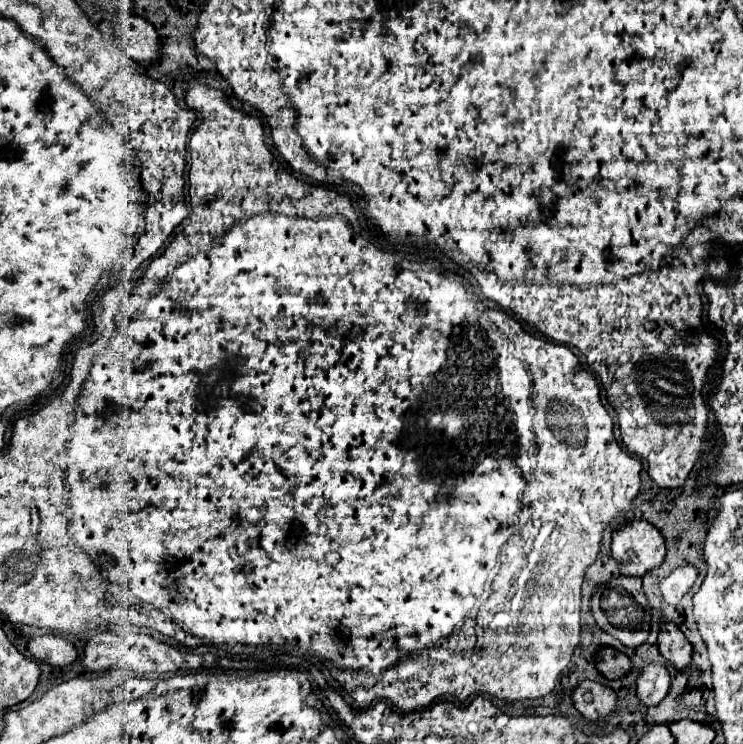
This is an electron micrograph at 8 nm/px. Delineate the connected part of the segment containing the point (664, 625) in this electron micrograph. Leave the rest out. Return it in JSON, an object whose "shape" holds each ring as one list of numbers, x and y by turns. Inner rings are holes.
{"shape":[[662,618,662,622,660,622,658,650,678,670,686,668,690,664,690,660,692,660,692,646,690,646,690,642,680,632,680,628,676,624,672,624,668,618]]}

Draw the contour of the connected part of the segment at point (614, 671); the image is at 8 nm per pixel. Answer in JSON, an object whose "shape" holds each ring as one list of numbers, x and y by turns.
{"shape":[[602,646,596,654,596,668,606,680,618,680,630,670,630,658,616,648]]}

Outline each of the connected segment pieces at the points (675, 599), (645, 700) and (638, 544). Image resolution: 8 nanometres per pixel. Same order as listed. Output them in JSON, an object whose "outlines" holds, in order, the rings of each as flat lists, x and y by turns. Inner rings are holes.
{"outlines":[[[684,566,674,570,668,578,664,578,660,582,660,592,664,602,668,604,678,604,682,600,682,596,690,590,690,586,694,584,698,576,698,570,694,566]],[[650,662,640,670,640,676,636,680,636,692,642,704,656,706,660,700,668,694,670,688,670,674,664,664]],[[632,520,612,532,612,556,622,564,624,576,644,576,650,568,660,566,666,556,664,536,646,520]]]}

